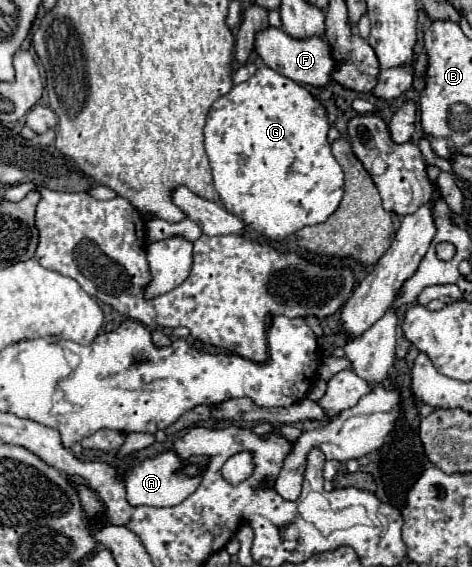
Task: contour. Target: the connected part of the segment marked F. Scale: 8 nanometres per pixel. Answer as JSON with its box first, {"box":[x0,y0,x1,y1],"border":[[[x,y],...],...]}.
{"box":[255,27,335,87],"border":[[[267,27],[259,31],[259,35],[255,35],[255,51],[267,67],[303,85],[323,87],[331,81],[331,73],[335,69],[335,59],[331,57],[331,49],[325,39],[319,39],[319,37],[293,39],[277,27]]]}

